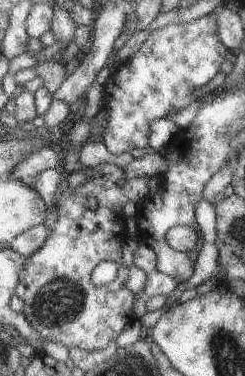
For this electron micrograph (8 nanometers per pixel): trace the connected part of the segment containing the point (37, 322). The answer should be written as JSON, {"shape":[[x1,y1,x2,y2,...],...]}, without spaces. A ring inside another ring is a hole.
{"shape":[[95,176,81,187,69,187,60,197,57,205,60,215,54,227,54,234,49,238,46,246,32,255,22,271,22,280,19,282,17,294,26,303,25,315,31,323,42,333,45,340,62,343,69,350,73,348,86,349,92,352,105,349,115,343,119,335,134,322,136,313,135,304,138,294,129,286,132,268,124,264,124,249,130,236,127,233,126,216,123,209,129,201,142,201,155,188,155,176,143,176,127,179,124,185,115,183,109,176],[94,196,99,203,96,210,89,209,87,199],[103,261,115,261,120,265,118,276,110,283,101,286,95,285,93,271]]}

